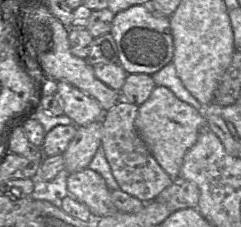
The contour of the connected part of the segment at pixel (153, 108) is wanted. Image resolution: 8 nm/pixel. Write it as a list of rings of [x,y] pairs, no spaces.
[[[156,86],[149,98],[139,106],[135,127],[158,164],[172,179],[176,179],[185,153],[196,143],[200,131],[206,127],[206,118],[202,112],[178,99],[169,88]]]

